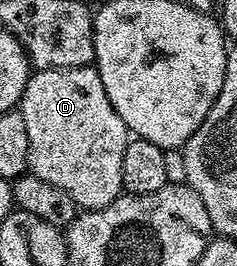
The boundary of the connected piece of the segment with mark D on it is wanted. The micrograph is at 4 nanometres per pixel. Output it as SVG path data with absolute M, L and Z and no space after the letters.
M95 67L42 68L33 71L28 77L18 110L26 121L26 138L30 138L28 172L31 175L42 178L42 182L50 182L50 186L58 186L58 190L66 190L80 210L105 208L121 196L124 192L122 154L126 154L130 133L126 122L118 118L118 110L110 106L106 86L102 86L102 78Z

